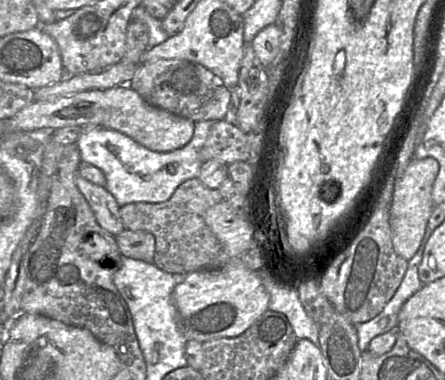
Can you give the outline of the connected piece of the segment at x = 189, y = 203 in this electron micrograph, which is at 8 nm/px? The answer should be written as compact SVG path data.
M192 178L183 182L169 200L128 203L121 207L120 215L126 229L154 235L156 250L153 263L158 268L177 277L185 277L195 271L222 267L231 260L205 222L207 210L222 200L218 189L208 188L199 178Z

